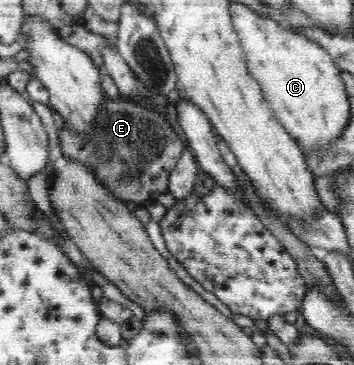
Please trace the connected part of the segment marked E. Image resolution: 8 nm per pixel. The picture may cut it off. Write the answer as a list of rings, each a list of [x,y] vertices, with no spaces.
[[[108,98],[108,102],[98,108],[98,117],[94,122],[91,133],[78,134],[77,130],[70,128],[70,132],[64,130],[60,134],[63,158],[86,165],[88,171],[106,186],[106,190],[120,200],[134,204],[156,202],[158,194],[166,192],[168,174],[186,148],[168,123],[166,115],[140,108],[136,102],[130,104]]]

